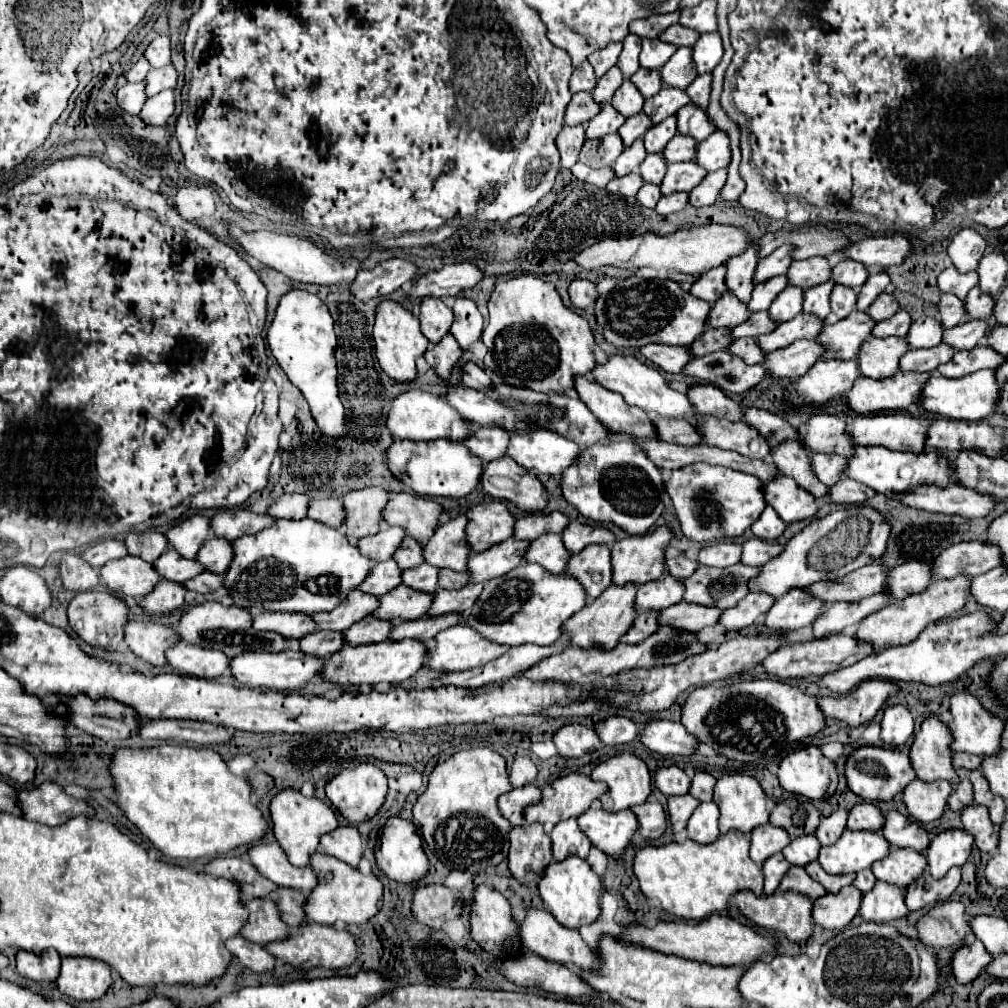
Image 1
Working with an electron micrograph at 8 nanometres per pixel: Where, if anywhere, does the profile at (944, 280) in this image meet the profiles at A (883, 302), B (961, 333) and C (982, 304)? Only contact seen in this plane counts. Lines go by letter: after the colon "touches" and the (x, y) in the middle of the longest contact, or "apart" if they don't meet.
A: apart
B: apart
C: touches (969, 290)

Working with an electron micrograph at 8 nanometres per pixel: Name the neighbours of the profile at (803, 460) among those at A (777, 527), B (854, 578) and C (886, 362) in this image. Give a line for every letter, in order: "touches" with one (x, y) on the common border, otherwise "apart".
A: apart
B: apart
C: apart

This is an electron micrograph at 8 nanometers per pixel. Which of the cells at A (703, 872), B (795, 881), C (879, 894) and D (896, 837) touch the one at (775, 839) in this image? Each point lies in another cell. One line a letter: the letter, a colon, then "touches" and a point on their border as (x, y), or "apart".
A: touches (749, 854)
B: apart
C: apart
D: apart

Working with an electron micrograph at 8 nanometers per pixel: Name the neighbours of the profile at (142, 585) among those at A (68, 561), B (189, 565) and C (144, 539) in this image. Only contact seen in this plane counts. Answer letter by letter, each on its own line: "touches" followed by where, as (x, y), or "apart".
A: touches (99, 578)
B: touches (155, 571)
C: touches (140, 558)

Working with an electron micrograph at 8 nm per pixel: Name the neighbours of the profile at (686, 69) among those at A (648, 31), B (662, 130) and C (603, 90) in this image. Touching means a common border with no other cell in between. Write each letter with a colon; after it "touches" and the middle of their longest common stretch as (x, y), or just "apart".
A: apart
B: apart
C: apart

